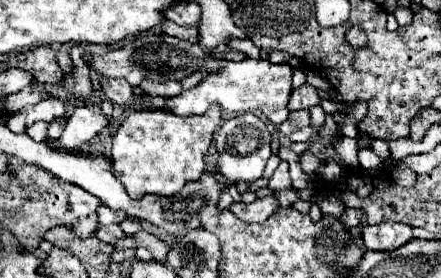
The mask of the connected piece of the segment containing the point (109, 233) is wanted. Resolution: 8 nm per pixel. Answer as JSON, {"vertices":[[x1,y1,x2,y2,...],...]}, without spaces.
{"vertices":[[102,225,100,229,98,229,98,233,96,233,96,237,100,239,100,241,104,241,104,243,110,243,110,245,114,245,118,239,122,239,126,233,120,229,120,225]]}

